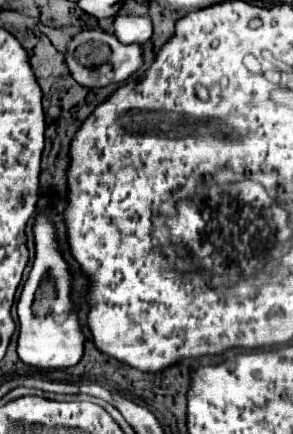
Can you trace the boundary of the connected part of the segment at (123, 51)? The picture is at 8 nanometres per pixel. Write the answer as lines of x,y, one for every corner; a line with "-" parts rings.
85,29
71,37
65,51
65,63
73,79
83,87
105,87
109,83
123,83
143,63
139,45
123,45
111,33
101,29

